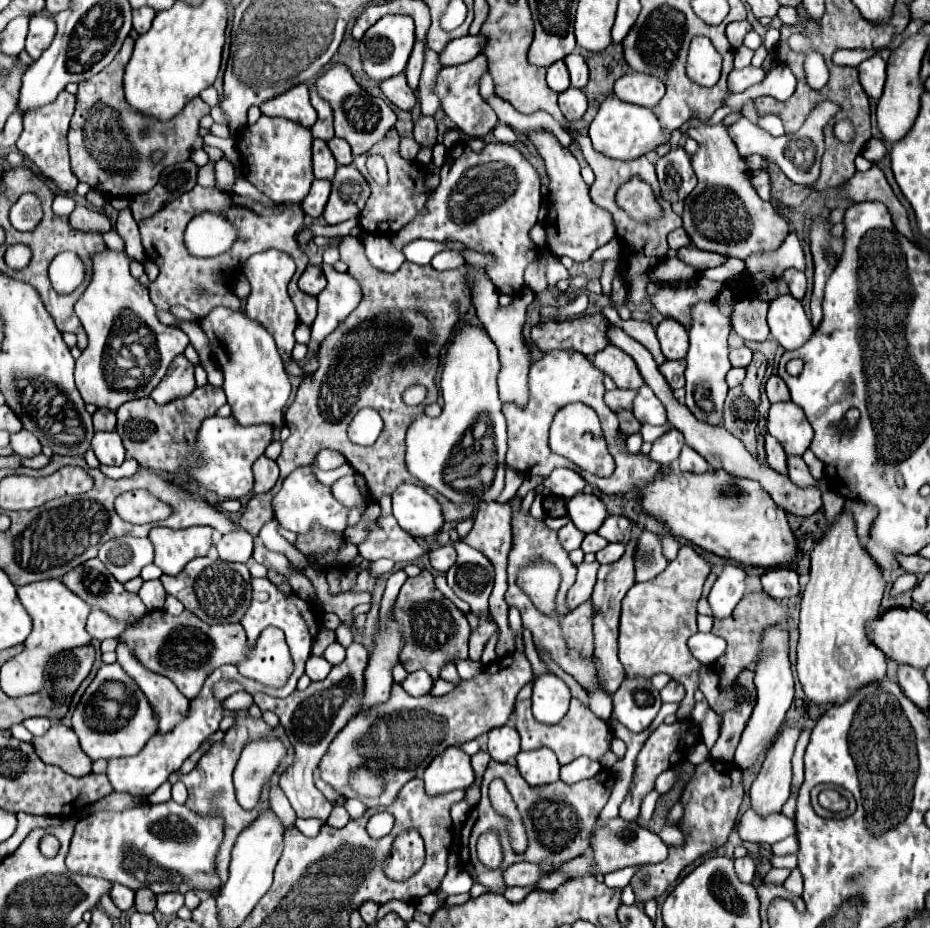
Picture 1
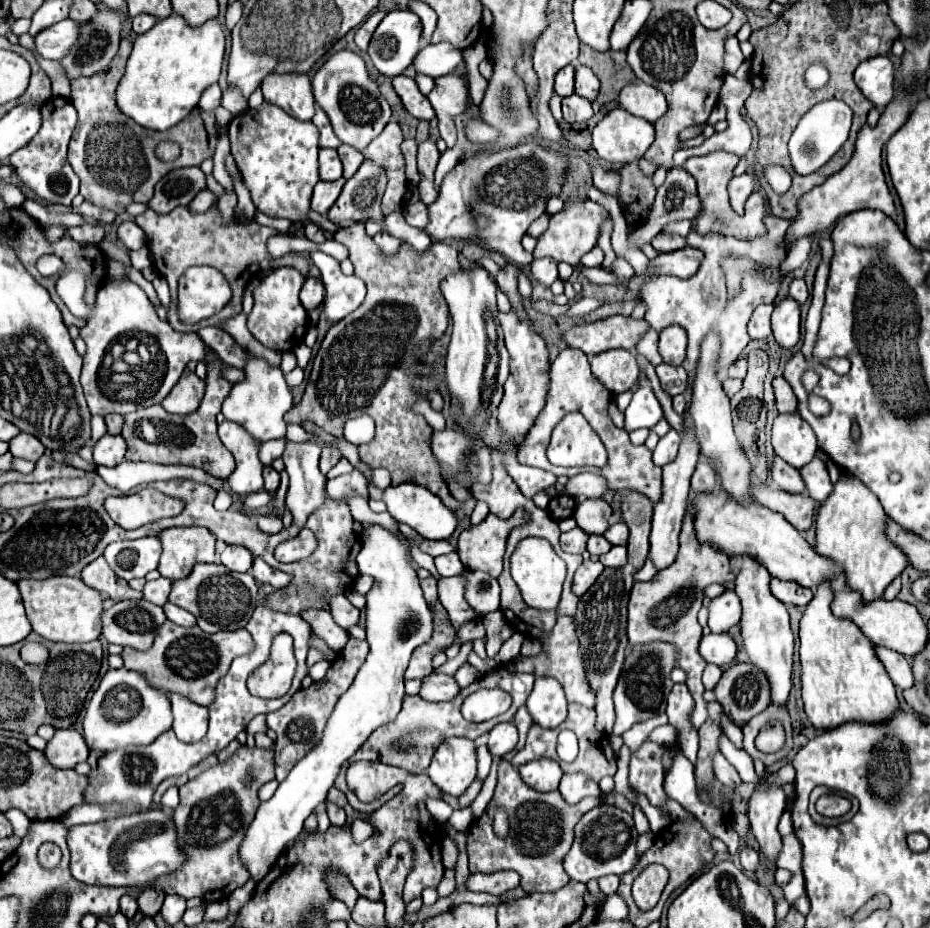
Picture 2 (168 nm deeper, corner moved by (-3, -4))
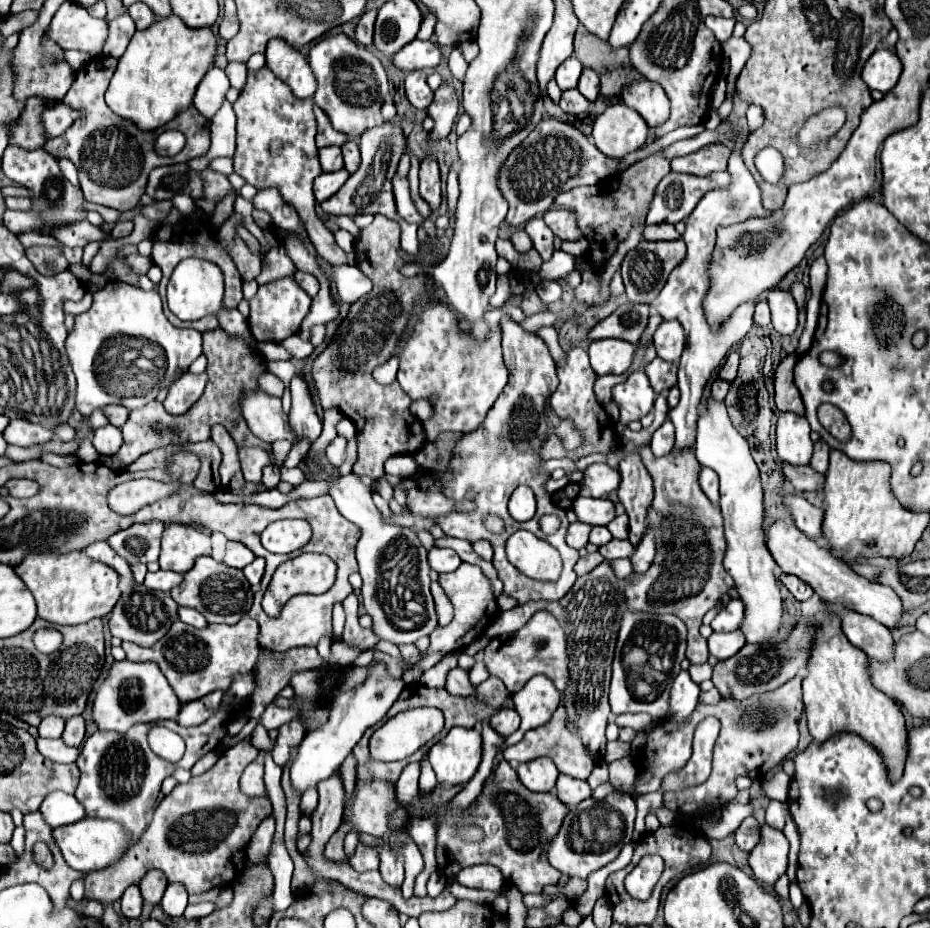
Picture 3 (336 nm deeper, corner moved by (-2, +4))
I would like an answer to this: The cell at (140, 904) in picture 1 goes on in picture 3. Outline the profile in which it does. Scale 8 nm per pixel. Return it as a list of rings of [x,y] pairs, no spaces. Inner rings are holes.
[[[150,870],[146,872],[146,876],[140,880],[140,892],[142,892],[142,898],[150,904],[158,904],[164,890],[166,890],[166,876],[160,872],[160,870]]]

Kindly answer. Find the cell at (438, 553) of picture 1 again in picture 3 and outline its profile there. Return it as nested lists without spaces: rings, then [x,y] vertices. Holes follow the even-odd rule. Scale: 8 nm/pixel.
[[[432,548],[430,554],[428,554],[428,560],[430,560],[432,570],[436,570],[438,574],[442,574],[442,572],[452,572],[452,570],[458,568],[460,562],[462,562],[452,548]]]

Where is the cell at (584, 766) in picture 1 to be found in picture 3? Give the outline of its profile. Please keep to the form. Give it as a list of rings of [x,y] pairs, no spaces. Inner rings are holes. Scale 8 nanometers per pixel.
[[[560,774],[558,782],[556,782],[556,796],[570,808],[578,806],[582,800],[590,798],[592,790],[588,786],[586,780],[578,780],[578,778],[570,778]]]

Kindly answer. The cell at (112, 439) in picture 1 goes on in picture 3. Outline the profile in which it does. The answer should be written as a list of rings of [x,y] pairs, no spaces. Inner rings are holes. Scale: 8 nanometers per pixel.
[[[108,424],[108,426],[104,426],[104,428],[98,428],[98,430],[94,432],[94,440],[92,440],[94,448],[98,450],[98,454],[104,454],[104,456],[116,454],[116,452],[120,450],[122,442],[124,442],[124,440],[122,440],[120,428],[116,428],[116,426],[112,426],[112,424]]]

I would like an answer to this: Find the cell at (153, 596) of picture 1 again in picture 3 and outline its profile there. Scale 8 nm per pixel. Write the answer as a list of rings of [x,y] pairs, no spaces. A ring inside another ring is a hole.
[[[158,570],[158,572],[148,572],[146,574],[146,580],[144,580],[144,586],[150,588],[150,590],[162,590],[162,592],[168,592],[172,590],[174,586],[178,586],[182,582],[184,574],[182,572],[164,572],[164,570]]]

